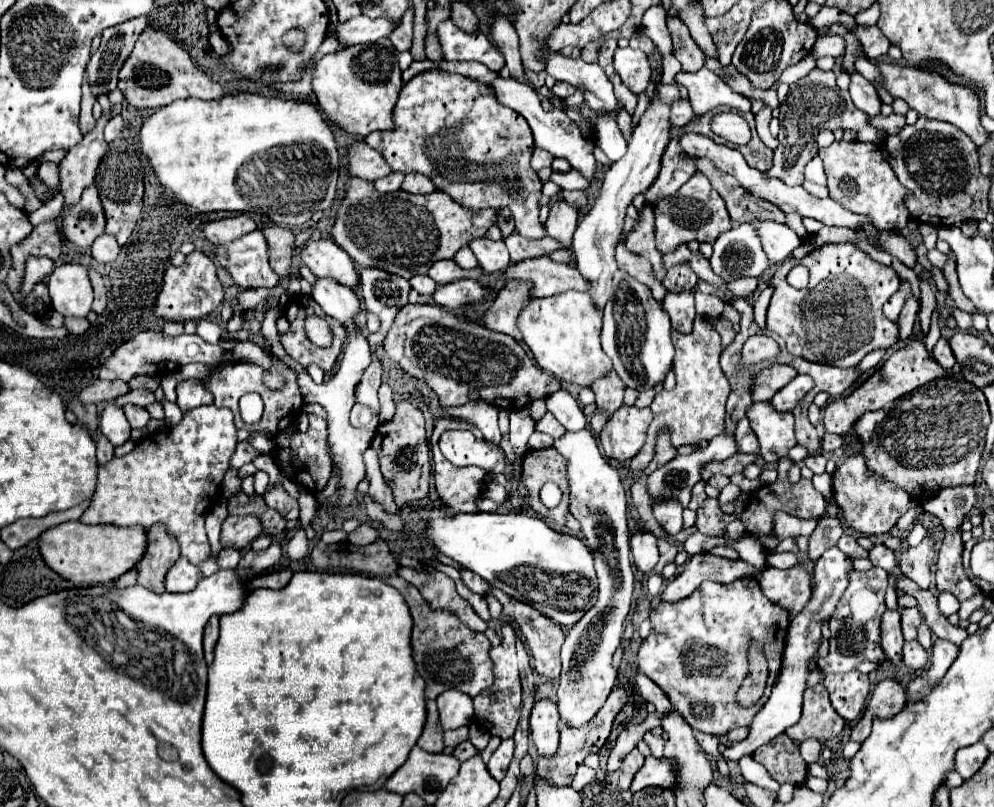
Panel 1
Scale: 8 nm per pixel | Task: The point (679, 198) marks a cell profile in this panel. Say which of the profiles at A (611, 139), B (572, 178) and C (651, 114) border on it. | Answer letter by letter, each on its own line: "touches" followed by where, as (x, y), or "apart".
A: apart
B: apart
C: apart

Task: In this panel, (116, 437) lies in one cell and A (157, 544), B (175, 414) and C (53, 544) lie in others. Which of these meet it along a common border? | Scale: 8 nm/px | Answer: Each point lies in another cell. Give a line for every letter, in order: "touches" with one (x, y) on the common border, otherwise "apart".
A: apart
B: apart
C: apart

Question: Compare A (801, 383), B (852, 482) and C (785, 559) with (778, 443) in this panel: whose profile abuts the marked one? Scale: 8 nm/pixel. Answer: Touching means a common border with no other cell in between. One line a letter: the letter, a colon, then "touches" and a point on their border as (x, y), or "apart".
A: touches (776, 409)
B: apart
C: apart

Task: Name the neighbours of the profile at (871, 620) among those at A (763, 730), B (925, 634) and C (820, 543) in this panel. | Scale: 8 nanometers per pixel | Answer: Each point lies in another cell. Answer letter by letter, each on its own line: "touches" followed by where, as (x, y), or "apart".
A: touches (841, 596)
B: apart
C: apart

